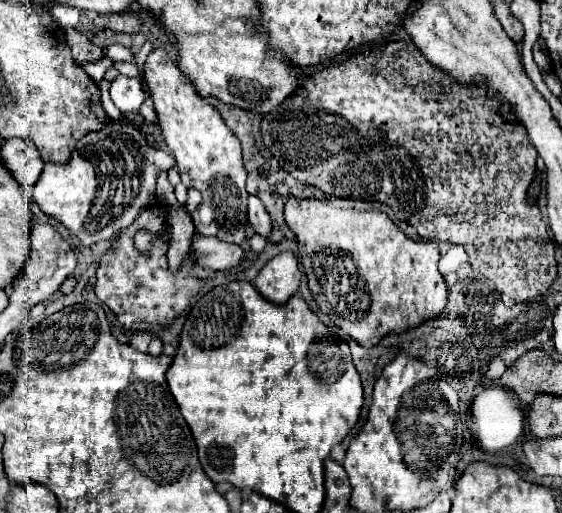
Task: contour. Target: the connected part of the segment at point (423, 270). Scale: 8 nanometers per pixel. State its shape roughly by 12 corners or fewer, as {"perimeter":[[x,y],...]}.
{"perimeter":[[288,198],[322,314],[374,348],[438,318],[434,242]]}

